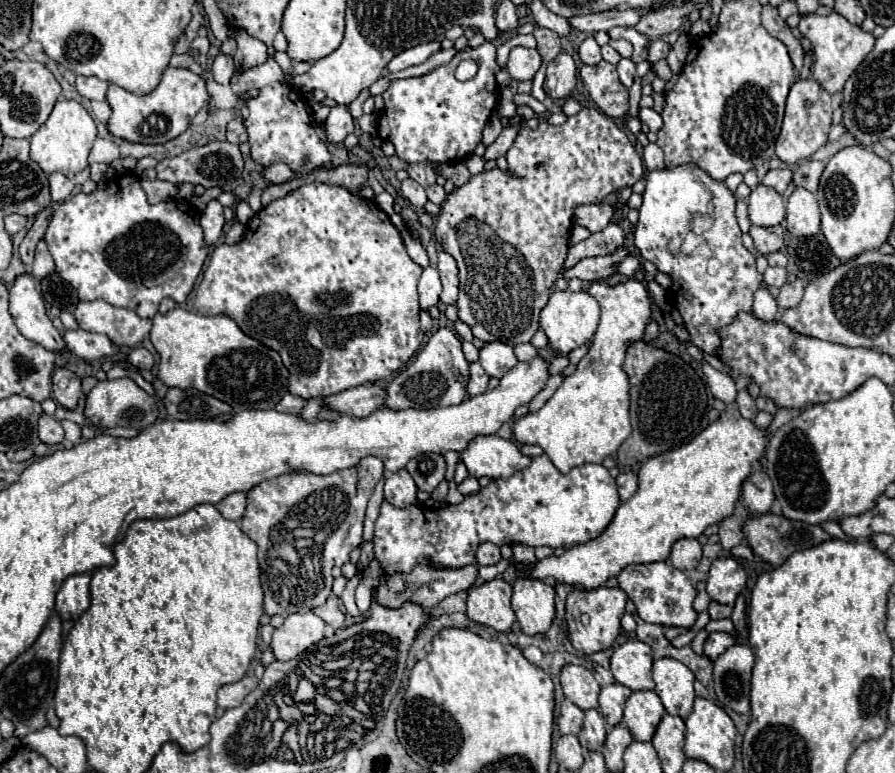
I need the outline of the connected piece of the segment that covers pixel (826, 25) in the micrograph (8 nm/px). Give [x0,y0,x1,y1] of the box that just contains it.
[798,12,874,94]

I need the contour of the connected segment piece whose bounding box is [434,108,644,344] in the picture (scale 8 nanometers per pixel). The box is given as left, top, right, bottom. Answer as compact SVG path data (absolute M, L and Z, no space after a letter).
M582 108L562 126L550 126L544 120L536 130L524 126L505 158L508 168L514 165L513 172L502 172L498 168L490 172L484 170L448 194L436 218L434 236L436 242L454 256L460 270L460 296L456 302L460 320L454 322L456 332L466 340L472 340L474 334L482 342L522 344L530 342L538 330L538 314L546 306L552 286L564 268L574 208L590 202L598 204L612 192L632 186L644 176L644 162L624 130L620 130L612 118L592 108Z

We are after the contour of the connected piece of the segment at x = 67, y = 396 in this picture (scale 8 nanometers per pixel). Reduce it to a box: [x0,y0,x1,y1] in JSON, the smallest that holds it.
[52,368,82,410]

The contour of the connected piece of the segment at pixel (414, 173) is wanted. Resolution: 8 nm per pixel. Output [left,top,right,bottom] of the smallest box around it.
[378,42,498,186]

